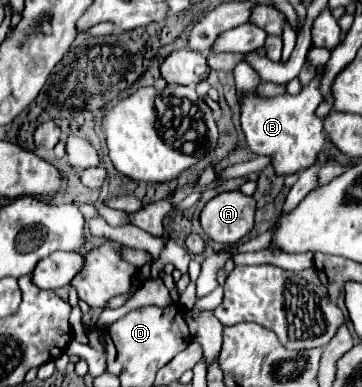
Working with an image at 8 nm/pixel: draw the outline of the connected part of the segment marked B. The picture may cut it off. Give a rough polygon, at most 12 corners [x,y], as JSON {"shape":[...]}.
{"shape":[[317,78],[297,96],[239,94],[247,146],[279,176],[325,146]]}

